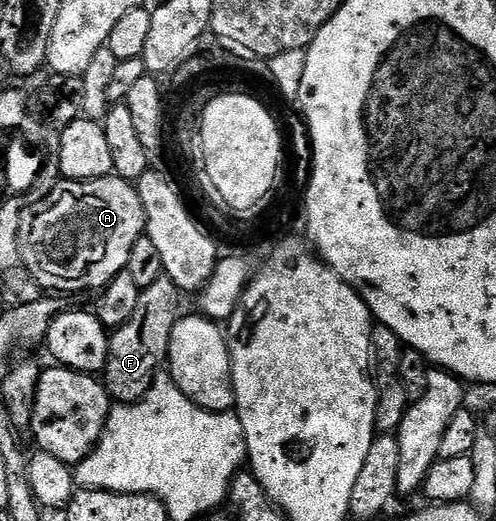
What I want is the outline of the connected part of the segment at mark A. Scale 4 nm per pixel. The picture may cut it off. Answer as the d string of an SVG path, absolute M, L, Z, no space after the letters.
M111 176L87 182L59 180L48 197L28 206L19 221L18 252L25 272L39 287L58 296L82 294L85 290L101 292L121 270L126 269L128 256L136 240L146 234L146 213L135 183Z

